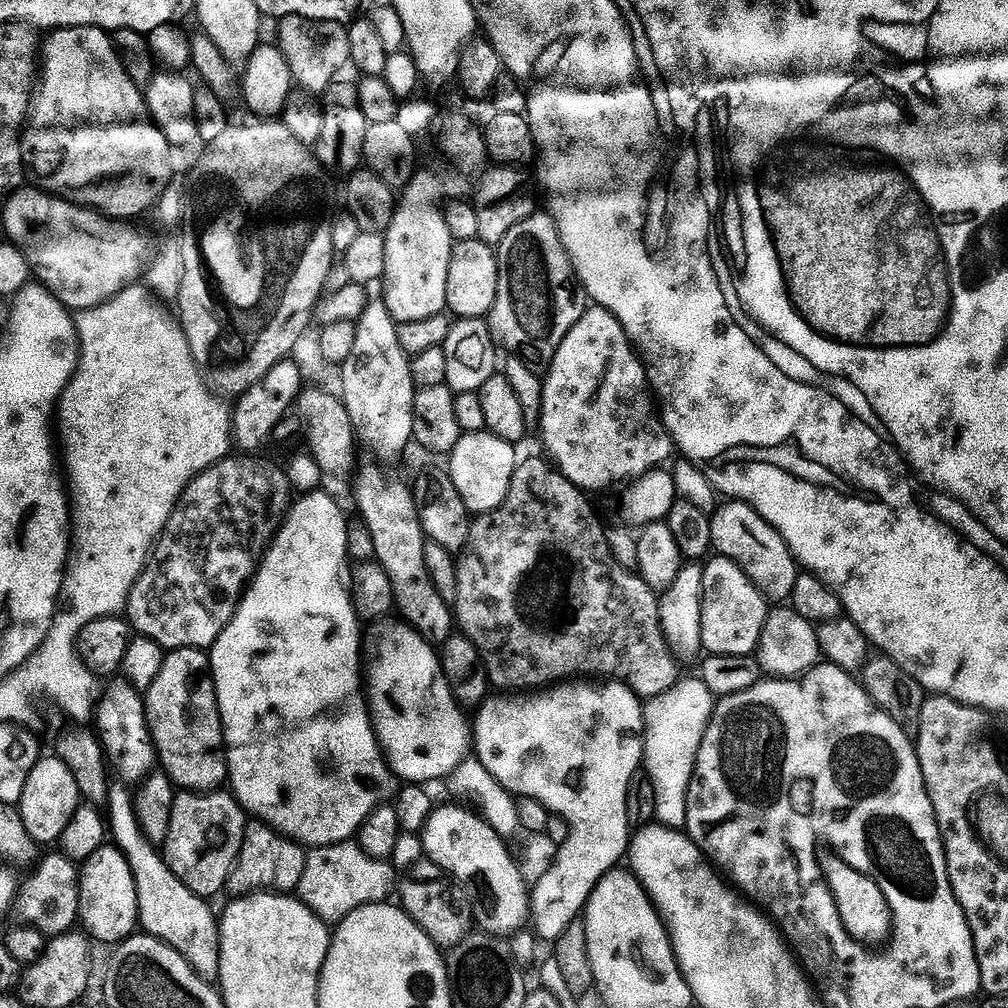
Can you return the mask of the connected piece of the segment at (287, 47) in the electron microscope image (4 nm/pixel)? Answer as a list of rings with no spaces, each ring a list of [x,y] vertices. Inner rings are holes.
[[[288,16],[280,22],[279,50],[290,66],[295,87],[316,94],[323,94],[330,85],[335,84],[343,73],[340,71],[344,67],[347,69],[350,64],[348,29],[338,22]]]

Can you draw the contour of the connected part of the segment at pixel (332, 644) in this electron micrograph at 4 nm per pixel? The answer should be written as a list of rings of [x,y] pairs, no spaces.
[[[298,510],[294,514],[300,518],[290,518],[290,528],[283,523],[279,525],[284,534],[273,535],[234,618],[212,645],[210,667],[224,723],[231,795],[245,813],[313,849],[351,841],[368,815],[385,799],[384,791],[394,776],[380,751],[369,705],[361,695],[362,630],[322,634],[320,620],[308,616],[308,592],[298,592],[308,590],[308,574],[316,574],[314,550],[322,546],[304,528],[302,514]]]

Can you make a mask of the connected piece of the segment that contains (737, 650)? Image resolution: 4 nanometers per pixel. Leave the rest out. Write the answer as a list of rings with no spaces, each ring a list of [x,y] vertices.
[[[717,555],[715,559],[709,559],[703,567],[703,651],[714,656],[751,656],[760,645],[770,611],[769,601],[765,600],[764,595],[754,586],[754,582],[750,582],[750,578],[742,574],[738,565],[721,555]]]

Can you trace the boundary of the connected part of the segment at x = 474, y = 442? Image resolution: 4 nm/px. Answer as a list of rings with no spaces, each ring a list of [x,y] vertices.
[[[490,431],[465,432],[461,435],[458,446],[447,457],[447,475],[454,482],[462,502],[469,513],[483,514],[500,508],[510,490],[514,470],[518,463],[517,449],[510,442],[498,438]]]

